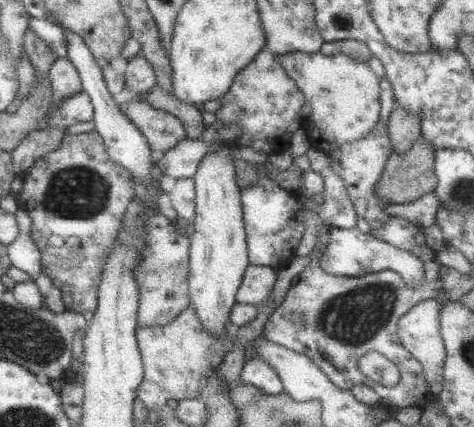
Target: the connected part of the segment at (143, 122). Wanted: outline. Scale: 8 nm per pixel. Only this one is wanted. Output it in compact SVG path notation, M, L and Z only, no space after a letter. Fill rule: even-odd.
M132 99L118 108L142 133L154 160L160 159L180 140L187 138L184 126L170 113L150 106L146 100Z

